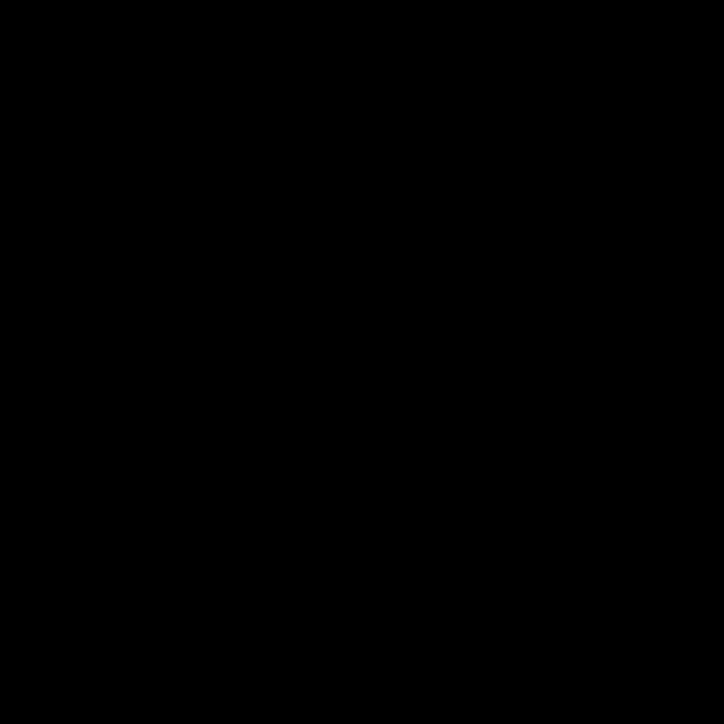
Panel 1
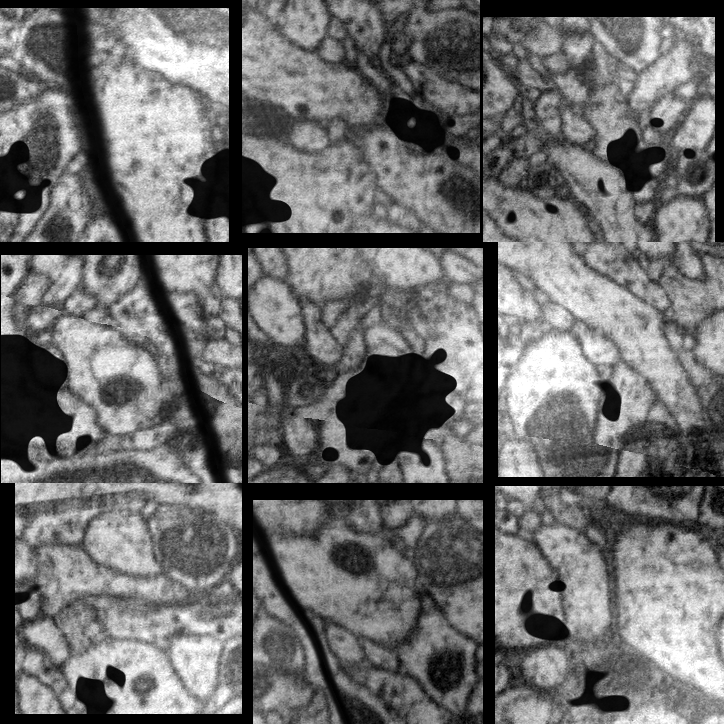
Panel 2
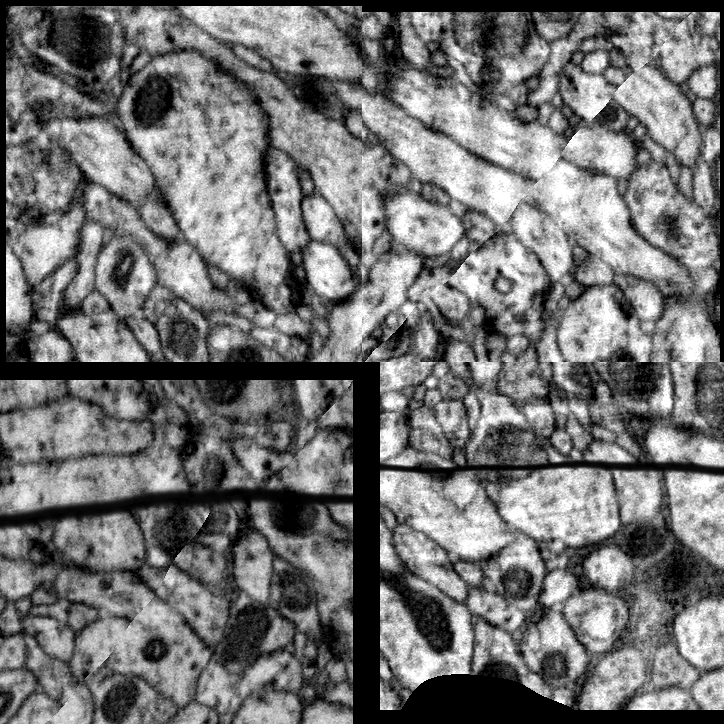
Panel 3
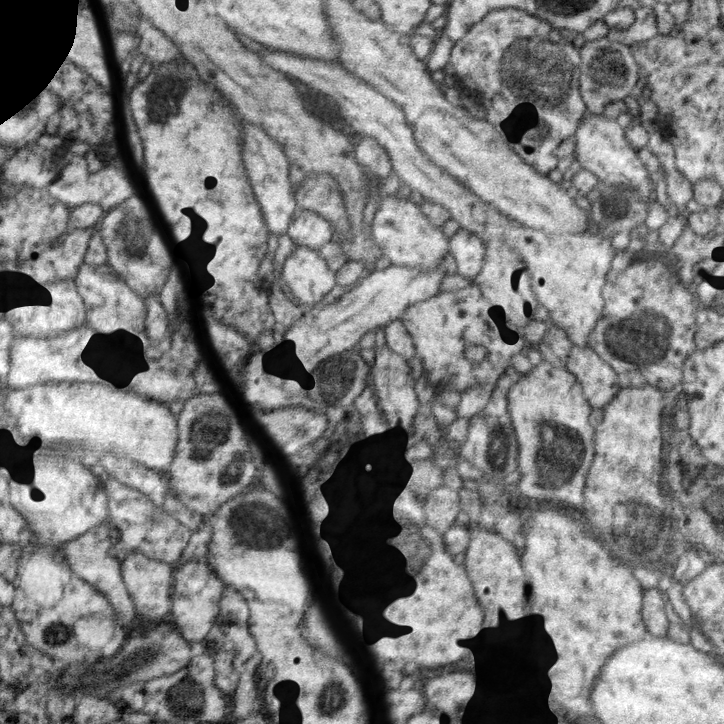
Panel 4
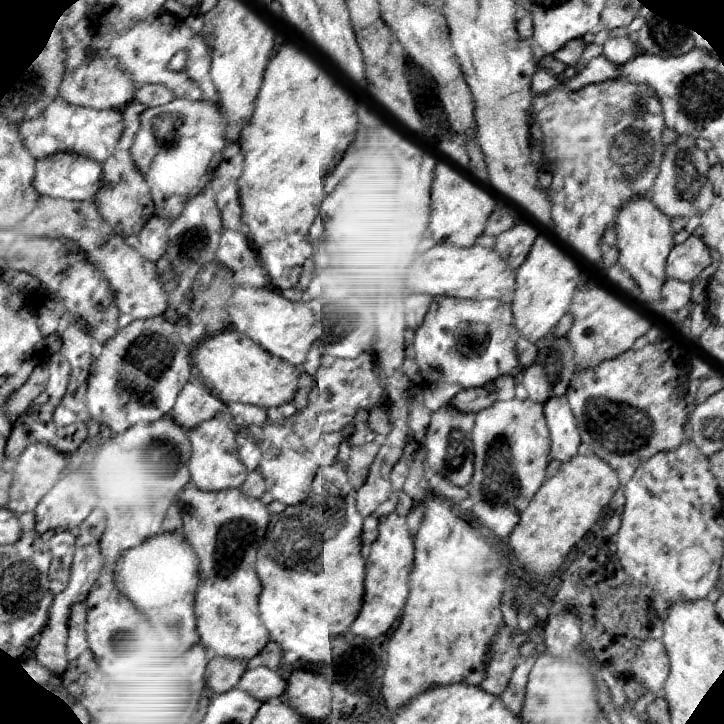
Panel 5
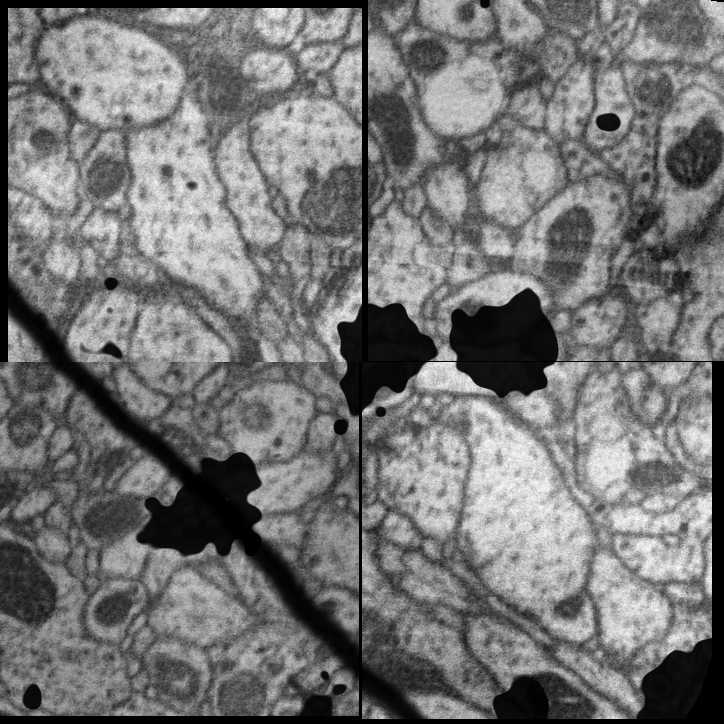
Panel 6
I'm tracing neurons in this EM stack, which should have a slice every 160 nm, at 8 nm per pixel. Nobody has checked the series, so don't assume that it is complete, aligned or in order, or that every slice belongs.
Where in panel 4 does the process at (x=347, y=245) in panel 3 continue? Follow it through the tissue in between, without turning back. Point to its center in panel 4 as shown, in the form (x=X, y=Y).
(x=308, y=229)

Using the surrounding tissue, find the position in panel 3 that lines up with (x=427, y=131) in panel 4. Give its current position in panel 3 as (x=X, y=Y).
(x=390, y=98)

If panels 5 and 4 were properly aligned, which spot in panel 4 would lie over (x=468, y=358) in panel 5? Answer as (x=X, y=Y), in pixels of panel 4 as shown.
(x=465, y=344)

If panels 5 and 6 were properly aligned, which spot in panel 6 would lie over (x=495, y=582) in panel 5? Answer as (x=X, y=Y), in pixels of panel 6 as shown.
(x=132, y=226)

